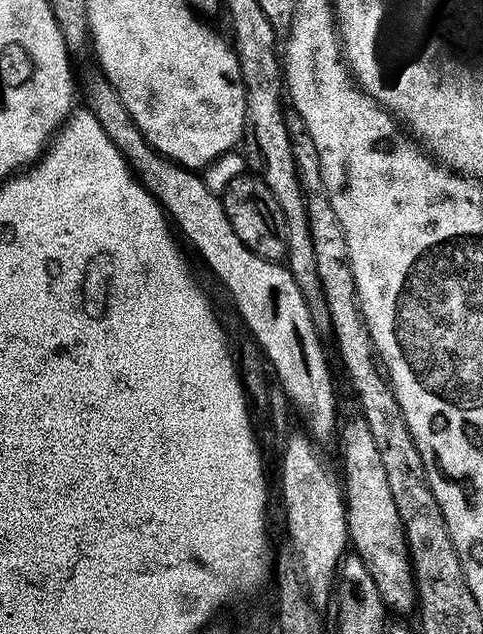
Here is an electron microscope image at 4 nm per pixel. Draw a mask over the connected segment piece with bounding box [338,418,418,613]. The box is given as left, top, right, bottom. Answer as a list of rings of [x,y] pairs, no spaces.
[[[363,418],[348,420],[339,425],[340,468],[344,471],[342,493],[348,520],[348,538],[355,555],[365,564],[374,578],[389,613],[408,612],[417,607],[416,582],[412,575],[412,561],[408,559],[408,545],[404,542],[404,527],[386,482],[386,470],[378,454],[378,446]]]

